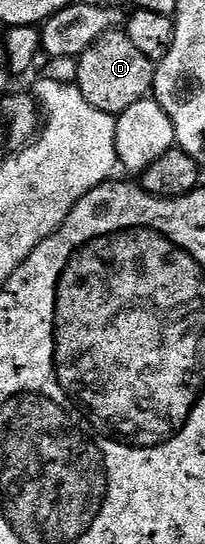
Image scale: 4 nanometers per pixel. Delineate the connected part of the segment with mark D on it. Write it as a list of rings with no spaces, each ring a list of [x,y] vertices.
[[[111,29],[99,36],[80,54],[75,64],[77,64],[75,85],[79,92],[83,92],[87,104],[91,104],[91,108],[99,108],[99,112],[118,116],[136,101],[150,97],[155,63],[147,56],[143,56],[143,52],[139,52],[139,48],[135,48],[135,44],[131,44],[129,37],[120,29]]]

